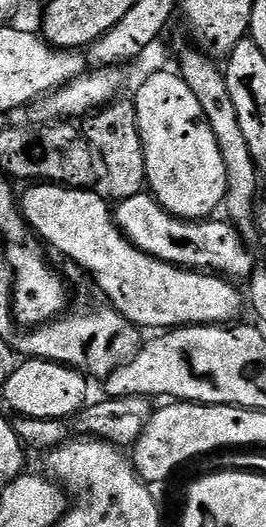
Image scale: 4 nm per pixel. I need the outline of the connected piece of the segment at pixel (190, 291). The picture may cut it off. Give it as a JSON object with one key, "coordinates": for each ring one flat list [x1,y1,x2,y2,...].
{"coordinates":[[35,183,24,189,27,190,21,193,21,212,31,225,31,230,38,233,50,248,52,245,61,256,80,265,95,280,96,287,111,300,108,301,110,308,115,309,125,320,138,325,140,330,170,331,189,325,227,325,238,322,243,309,245,313,245,297,241,289,235,286,238,284,210,271,183,269,179,265,158,261,132,245,131,240,119,230,112,206,107,206,108,198,102,192,99,194,95,189,69,189,54,183]]}

